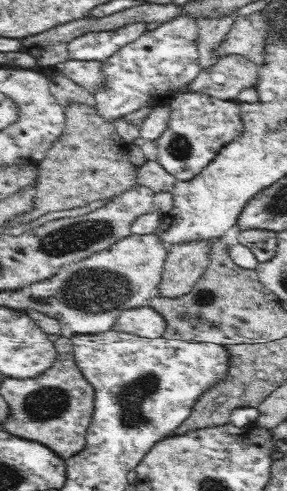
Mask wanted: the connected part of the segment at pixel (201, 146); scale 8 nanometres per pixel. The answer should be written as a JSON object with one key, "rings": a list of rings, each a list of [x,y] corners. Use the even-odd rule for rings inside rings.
{"rings":[[[195,87],[189,91],[177,94],[171,100],[169,118],[169,124],[165,133],[155,141],[158,149],[157,160],[177,182],[189,181],[195,175],[201,173],[201,170],[217,157],[218,151],[221,151],[222,147],[237,139],[241,135],[243,128],[245,128],[245,125],[242,123],[238,102],[217,99],[214,96],[200,92]]]}

